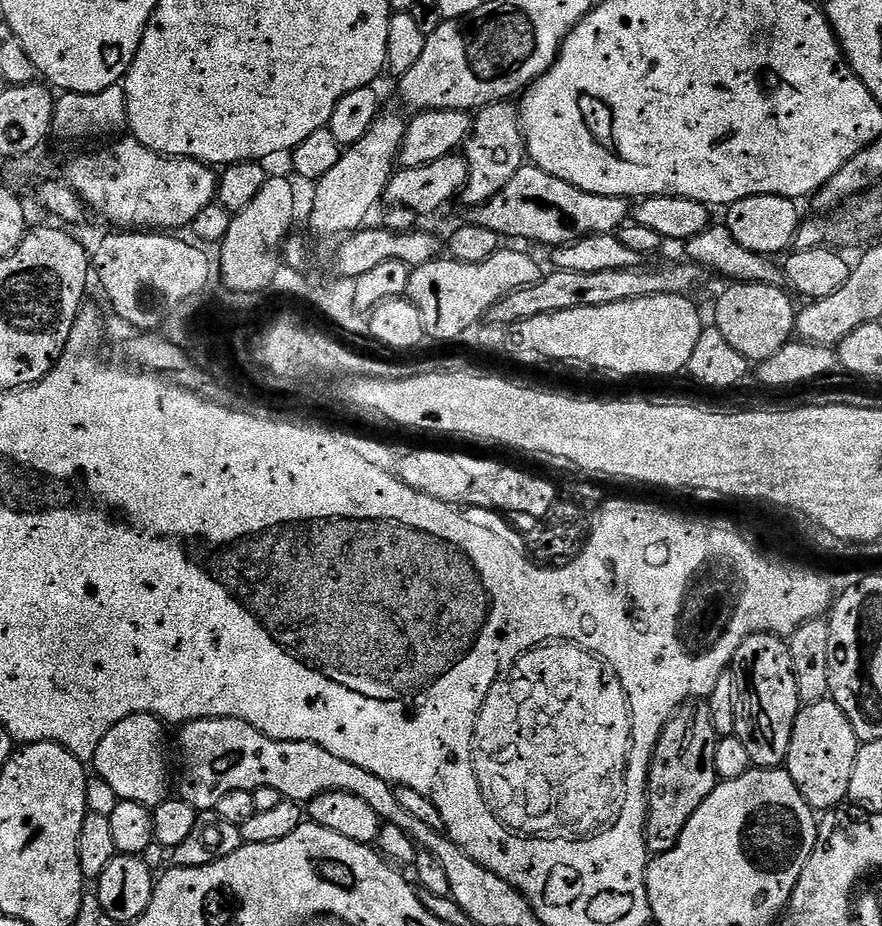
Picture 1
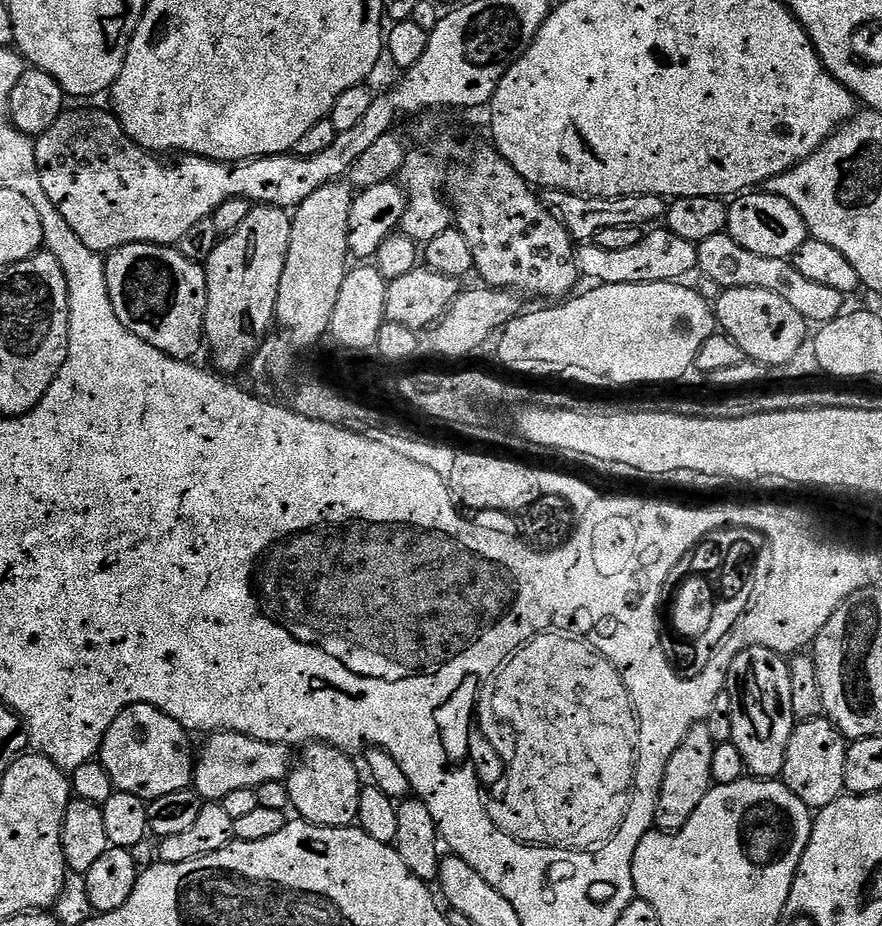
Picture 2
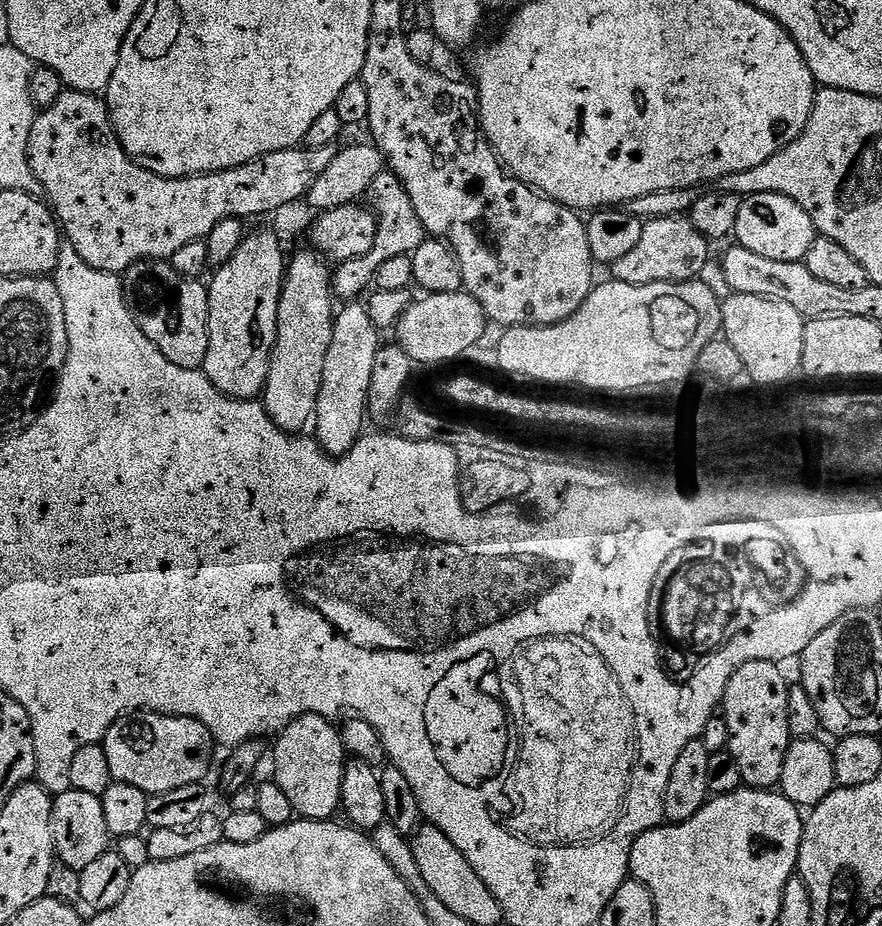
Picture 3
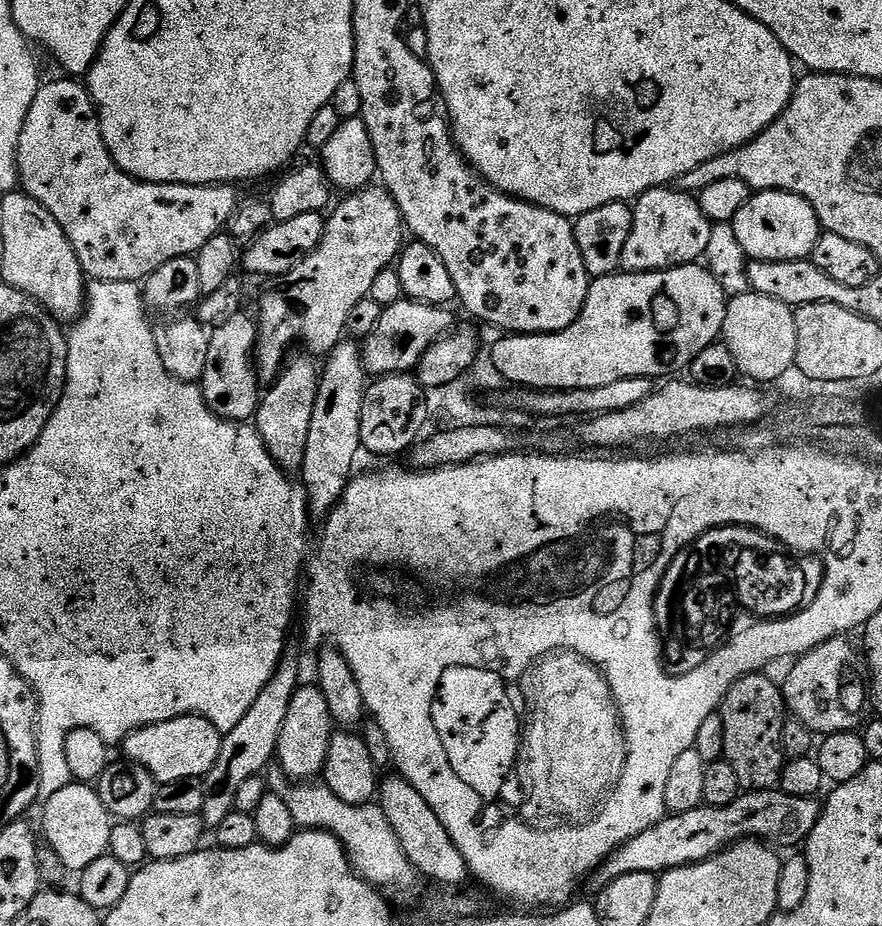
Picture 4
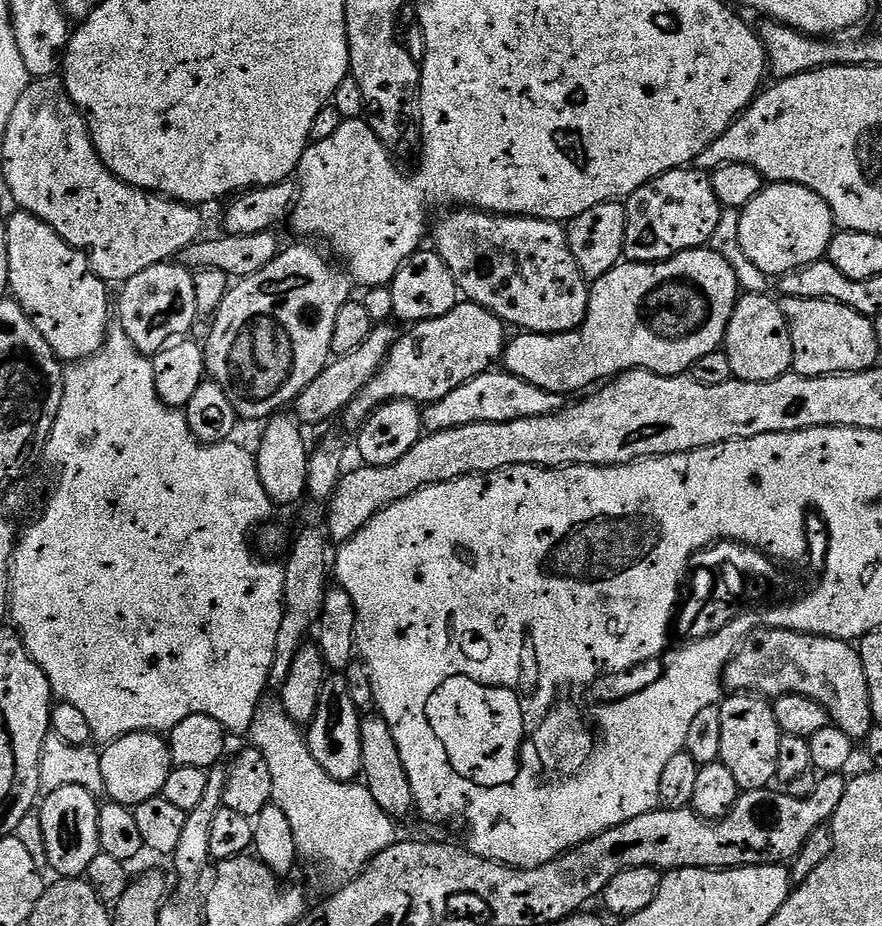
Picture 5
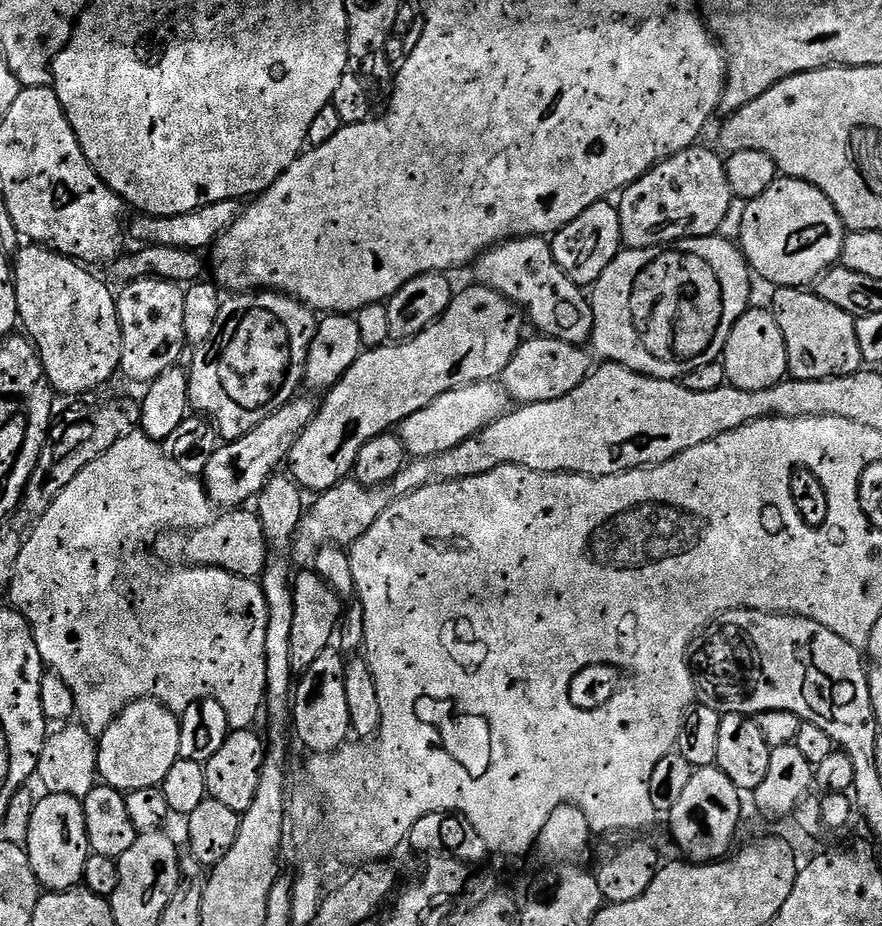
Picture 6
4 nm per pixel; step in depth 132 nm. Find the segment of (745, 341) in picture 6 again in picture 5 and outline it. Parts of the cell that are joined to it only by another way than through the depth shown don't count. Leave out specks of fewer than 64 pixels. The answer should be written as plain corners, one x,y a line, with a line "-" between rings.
741,295
728,323
722,350
730,358
730,370
737,380
770,382
789,375
794,349
788,319
779,303
768,296

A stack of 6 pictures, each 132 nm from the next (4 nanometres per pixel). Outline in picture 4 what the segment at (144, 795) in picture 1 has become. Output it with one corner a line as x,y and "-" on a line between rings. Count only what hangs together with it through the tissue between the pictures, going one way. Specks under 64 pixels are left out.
179,716
170,722
158,722
145,728
135,728
124,737
123,755
137,764
145,764
157,785
182,782
182,778
203,778
218,762
222,734
201,716

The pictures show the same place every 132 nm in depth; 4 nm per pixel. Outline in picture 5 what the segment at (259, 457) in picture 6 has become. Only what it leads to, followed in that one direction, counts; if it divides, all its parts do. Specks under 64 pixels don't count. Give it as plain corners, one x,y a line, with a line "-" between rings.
388,322
377,323
371,334
362,342
362,346
358,346
358,350
350,350
350,354
345,356
336,356
328,367
322,370
322,374
318,374
318,378
314,378
314,382
310,382
306,390
302,390
302,394
294,402
294,415
301,425
324,424
335,416
337,419
343,413
349,402
376,377
376,373
384,365
392,345
398,339
398,332
396,333
392,326

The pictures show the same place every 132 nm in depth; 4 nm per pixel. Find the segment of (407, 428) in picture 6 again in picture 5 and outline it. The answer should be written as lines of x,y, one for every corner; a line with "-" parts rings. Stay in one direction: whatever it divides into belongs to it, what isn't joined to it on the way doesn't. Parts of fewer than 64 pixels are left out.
489,370
475,376
457,390
450,390
446,398
427,405
422,412
425,429
428,432
440,432
443,428
457,428
478,422
508,422
544,417
566,406
565,397
561,393
542,390
507,371
496,371

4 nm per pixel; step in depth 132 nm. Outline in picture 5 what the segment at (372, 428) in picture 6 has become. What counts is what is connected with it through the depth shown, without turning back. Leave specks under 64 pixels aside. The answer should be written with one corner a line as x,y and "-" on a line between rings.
471,302
457,303
456,308
450,310
450,314
415,325
411,330
405,331
408,333
405,336
403,333
402,338
397,339
392,345
392,350
384,360
384,365
376,373
376,377
344,409
342,421
344,420
346,427
358,430
374,409
390,400
413,400
415,404
427,406
446,398
450,390
457,390
475,376
489,371
495,365
492,363
495,360
497,363
503,357
506,347
504,331
506,331
504,321
499,320
490,310

